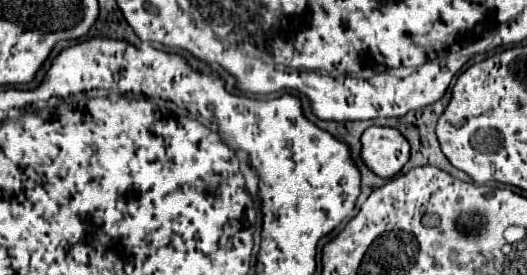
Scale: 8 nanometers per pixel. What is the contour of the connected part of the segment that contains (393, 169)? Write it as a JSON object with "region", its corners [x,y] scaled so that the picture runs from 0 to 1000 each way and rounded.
{"region":[[[702,462],[687,491],[687,578],[721,644],[748,644],[778,578],[778,527],[748,462]]]}

